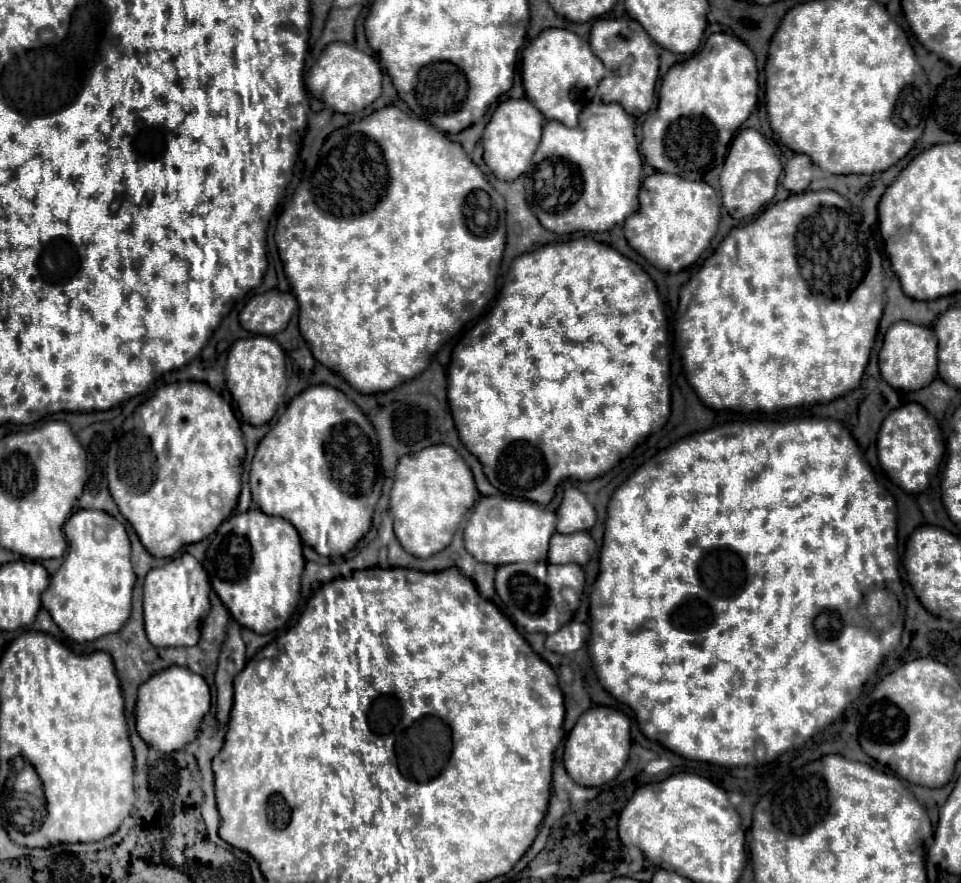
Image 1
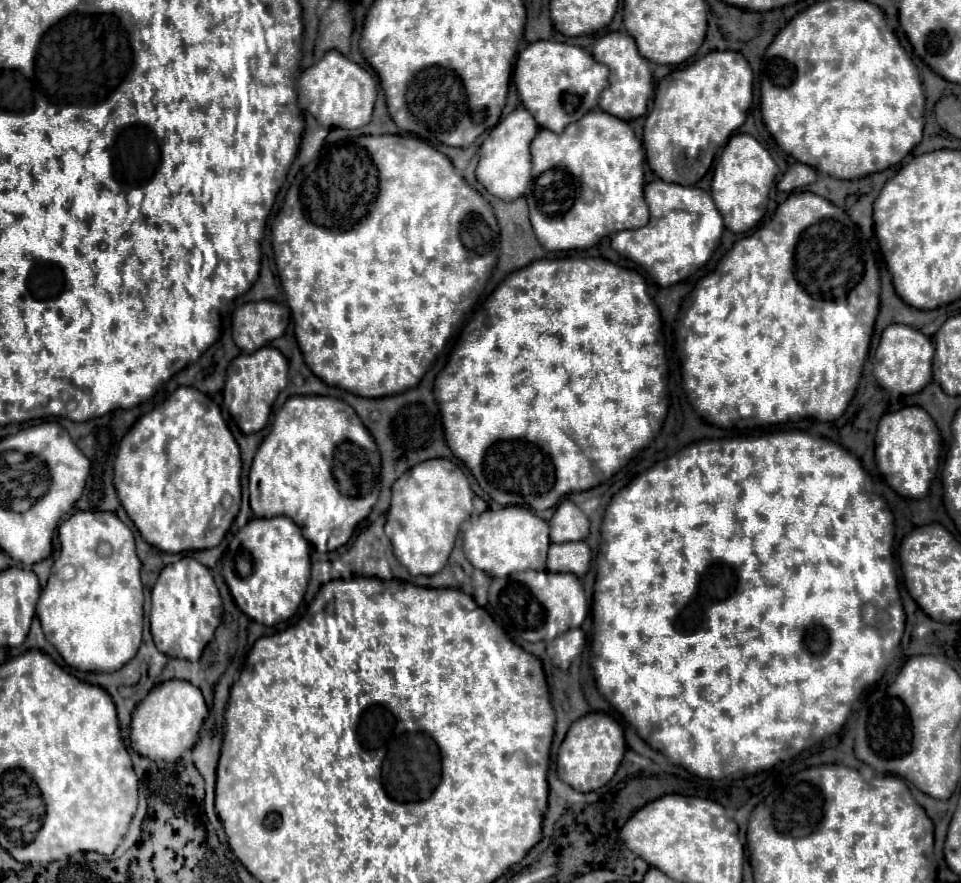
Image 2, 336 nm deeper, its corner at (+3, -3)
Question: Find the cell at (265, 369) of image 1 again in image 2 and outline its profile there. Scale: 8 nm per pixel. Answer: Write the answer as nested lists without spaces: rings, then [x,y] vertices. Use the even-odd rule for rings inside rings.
[[[264,346],[254,354],[240,354],[228,366],[228,388],[232,388],[234,400],[224,401],[221,405],[222,416],[230,431],[237,426],[243,434],[254,434],[262,430],[268,422],[272,402],[288,384],[288,360],[280,350],[272,346]]]

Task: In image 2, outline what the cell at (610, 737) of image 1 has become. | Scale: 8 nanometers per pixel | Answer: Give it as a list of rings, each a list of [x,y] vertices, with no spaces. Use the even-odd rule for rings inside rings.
[[[590,712],[582,718],[578,718],[570,726],[570,730],[558,750],[558,758],[556,758],[558,778],[578,792],[598,790],[610,782],[624,752],[626,752],[626,742],[624,742],[624,732],[622,732],[620,724],[614,718],[610,718],[608,714]]]

